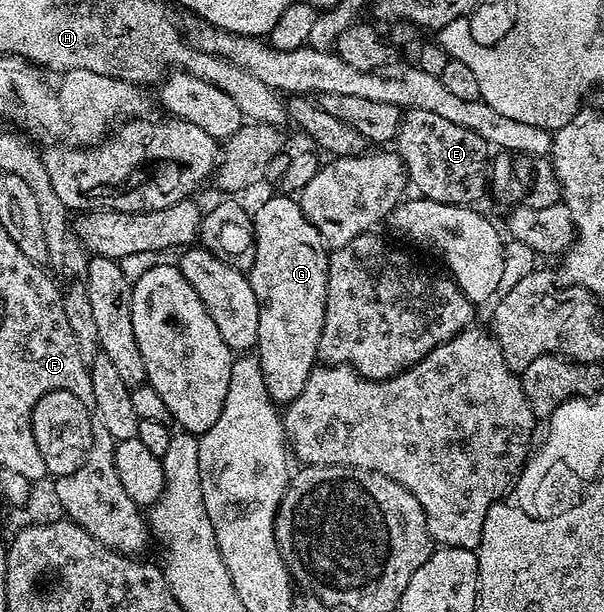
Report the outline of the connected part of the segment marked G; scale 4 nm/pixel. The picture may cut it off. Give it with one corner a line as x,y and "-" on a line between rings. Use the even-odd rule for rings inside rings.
290,195
277,196
268,198
258,210
253,210
254,237
258,246
248,276
260,311
256,356
268,395
285,407
304,391
304,383
308,383
308,375
318,361
330,253
320,231
308,223
297,200

